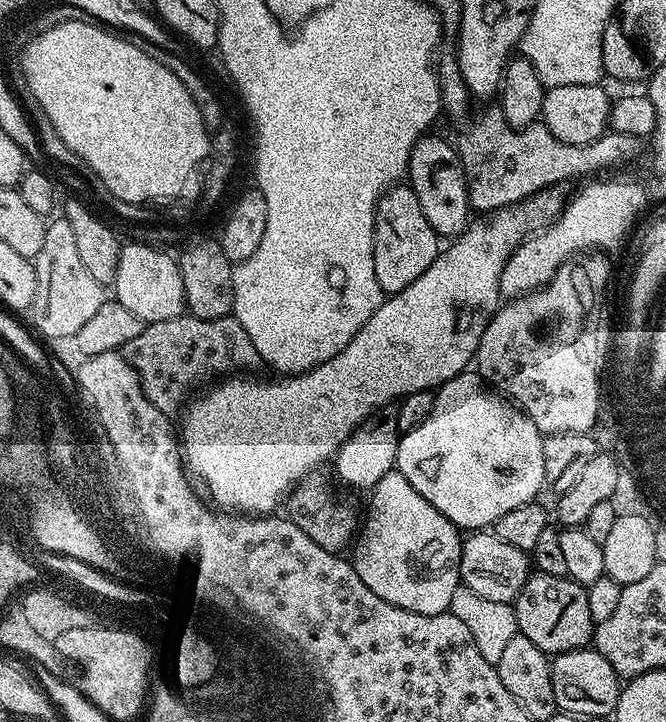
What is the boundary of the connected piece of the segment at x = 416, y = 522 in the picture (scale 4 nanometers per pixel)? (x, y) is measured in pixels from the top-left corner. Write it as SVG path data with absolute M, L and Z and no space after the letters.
M400 472L382 474L371 488L368 513L363 513L362 527L351 549L350 563L386 602L414 614L442 614L452 607L452 599L460 582L461 529L446 518Z

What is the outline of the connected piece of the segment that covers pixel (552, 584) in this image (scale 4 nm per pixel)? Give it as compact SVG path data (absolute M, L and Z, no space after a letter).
M533 571L514 601L519 635L530 638L530 642L534 642L538 650L547 652L549 657L589 647L594 640L594 625L590 618L590 605L586 603L587 593L585 585L567 576Z

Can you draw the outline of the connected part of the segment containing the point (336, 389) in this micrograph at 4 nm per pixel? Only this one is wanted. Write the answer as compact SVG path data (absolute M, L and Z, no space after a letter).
M545 186L544 189L540 192L536 192L533 196L526 197L524 200L521 200L519 204L513 204L511 208L498 208L495 212L490 212L481 215L479 218L476 218L480 220L473 219L471 223L469 223L468 227L465 228L459 236L455 237L455 239L453 239L451 243L449 243L452 245L450 245L449 248L447 245L447 247L441 250L434 258L434 262L430 262L430 267L427 268L426 271L424 271L423 274L420 275L418 278L414 278L414 282L410 282L410 286L406 286L406 290L402 290L401 292L393 292L387 298L381 299L378 310L374 310L374 314L370 314L370 318L364 323L364 325L362 326L362 330L358 330L358 334L354 334L354 338L351 340L351 342L348 343L347 346L345 346L345 348L340 350L338 354L334 354L334 358L330 358L326 362L322 362L318 366L314 366L313 368L311 368L311 370L309 370L309 372L298 372L295 374L285 375L283 378L276 378L280 380L255 380L255 378L252 377L252 374L232 374L229 375L227 378L221 379L219 382L213 383L211 387L209 387L213 388L210 389L209 392L205 394L205 396L197 395L195 399L193 399L191 403L189 403L187 407L183 409L182 417L184 416L184 421L181 422L180 428L178 424L178 440L179 443L182 445L182 459L186 465L187 471L191 473L191 475L193 472L193 474L196 475L197 478L200 479L206 487L208 487L208 492L210 495L212 495L213 502L216 504L221 504L221 506L224 507L221 509L231 510L233 513L236 514L247 514L250 516L262 516L265 514L275 513L277 509L279 509L276 507L278 507L279 504L281 507L281 505L285 503L286 497L289 495L289 493L291 493L293 489L295 489L297 485L299 485L301 481L303 481L300 479L302 479L303 476L307 474L307 472L314 471L315 468L319 466L319 464L324 464L327 462L327 460L329 463L329 461L331 461L333 457L335 457L336 451L338 451L338 449L342 447L342 445L346 442L346 438L350 438L350 434L352 433L352 431L355 430L358 425L360 425L360 423L362 423L362 421L366 419L367 416L371 416L377 410L383 409L380 408L383 406L383 404L390 403L389 405L391 405L393 402L399 401L401 398L409 396L410 394L414 394L415 392L427 392L429 390L435 390L439 388L441 384L446 383L450 378L454 378L460 372L465 371L465 369L467 369L469 365L473 363L476 351L478 350L478 346L480 345L480 339L482 338L482 334L486 330L486 326L488 325L488 323L492 321L492 315L496 312L497 308L499 308L502 303L500 279L502 278L503 268L506 266L507 260L511 257L512 254L514 254L516 248L519 247L521 243L527 241L529 238L535 237L537 234L543 233L545 229L549 228L549 226L552 225L556 218L560 216L566 202L566 195L564 196L563 190L564 188L560 186Z

